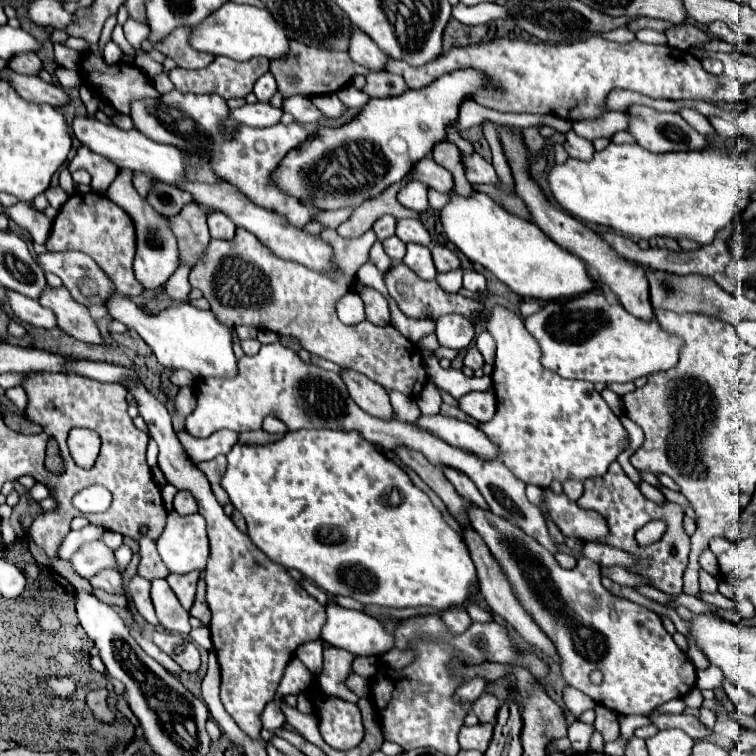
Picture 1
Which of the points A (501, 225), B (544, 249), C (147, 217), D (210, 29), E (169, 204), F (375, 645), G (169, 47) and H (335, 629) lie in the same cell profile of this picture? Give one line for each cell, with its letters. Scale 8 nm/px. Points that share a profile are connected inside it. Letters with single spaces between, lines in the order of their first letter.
A B
C
D
E
F H
G

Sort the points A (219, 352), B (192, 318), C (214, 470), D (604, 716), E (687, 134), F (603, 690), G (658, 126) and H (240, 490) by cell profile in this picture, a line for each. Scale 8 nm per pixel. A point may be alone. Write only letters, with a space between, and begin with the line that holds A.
A B
C
D
E G
F
H

